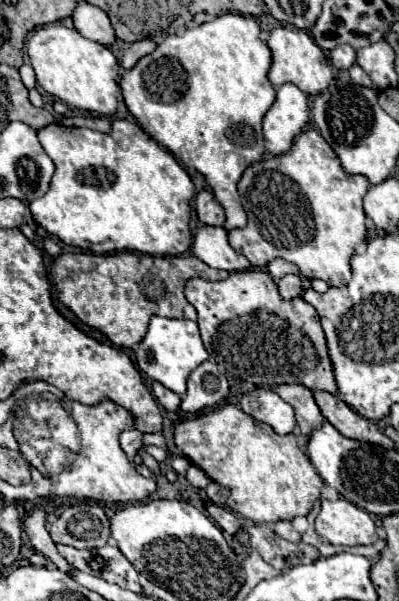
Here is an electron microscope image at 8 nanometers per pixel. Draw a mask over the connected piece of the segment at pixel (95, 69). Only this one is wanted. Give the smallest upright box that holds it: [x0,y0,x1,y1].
[27,24,119,116]

